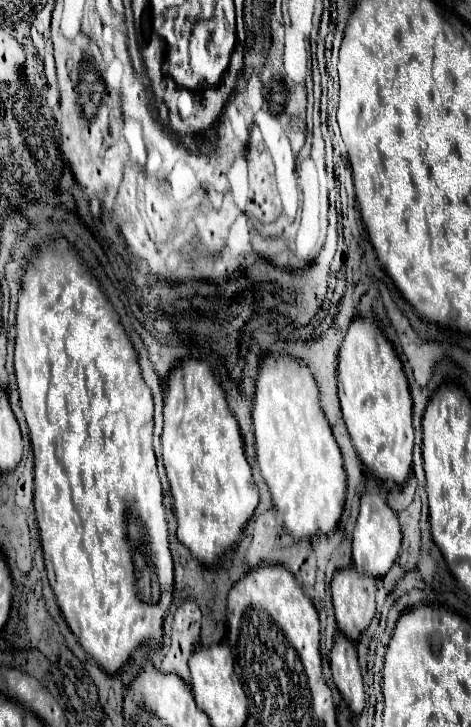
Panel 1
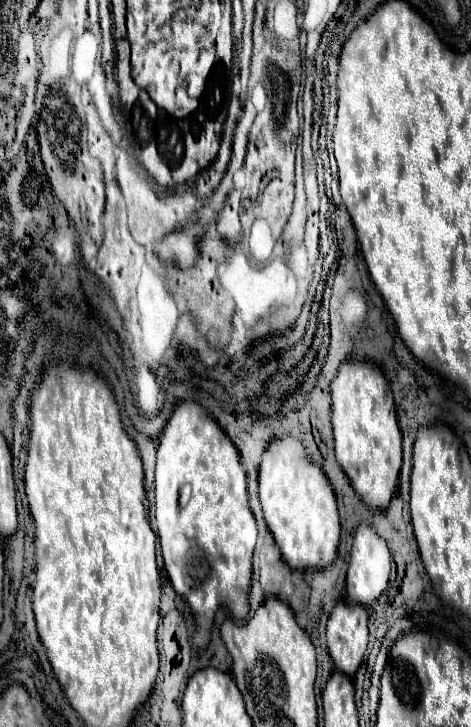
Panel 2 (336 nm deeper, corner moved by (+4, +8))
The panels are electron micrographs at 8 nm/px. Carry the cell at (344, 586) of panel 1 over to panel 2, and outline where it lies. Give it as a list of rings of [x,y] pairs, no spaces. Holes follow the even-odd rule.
[[[338,601],[326,623],[328,653],[338,671],[354,677],[368,645],[368,609]]]

